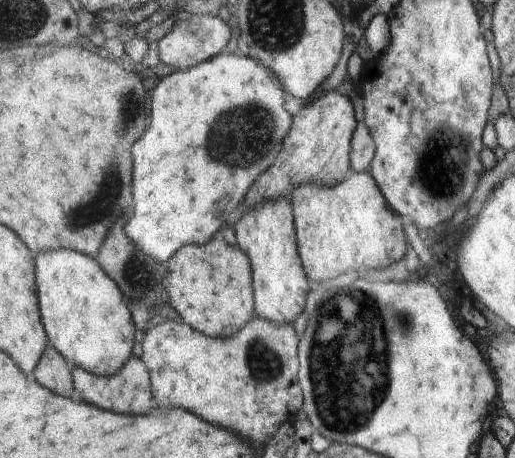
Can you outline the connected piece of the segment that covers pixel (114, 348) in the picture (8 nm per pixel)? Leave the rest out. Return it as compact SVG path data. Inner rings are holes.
M53 250L37 255L37 291L41 293L39 299L44 329L47 331L49 343L66 359L70 368L81 368L90 374L108 378L120 372L120 369L124 368L124 365L128 363L128 359L131 358L135 327L133 327L133 319L131 319L132 313L129 313L130 309L127 309L127 305L123 303L123 295L121 295L121 291L117 289L117 286L118 285L115 285L115 283L107 277L107 273L105 273L103 267L99 265L99 262L88 255L75 250Z

